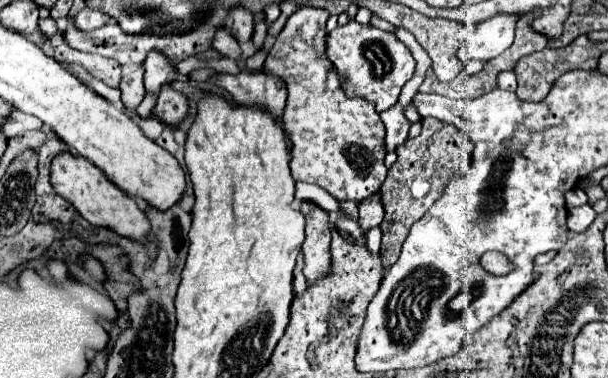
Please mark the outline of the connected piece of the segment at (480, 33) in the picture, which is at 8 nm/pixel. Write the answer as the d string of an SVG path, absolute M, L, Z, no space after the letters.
M493 17L491 21L479 23L463 47L457 51L461 63L469 61L491 61L501 55L515 37L515 17Z

